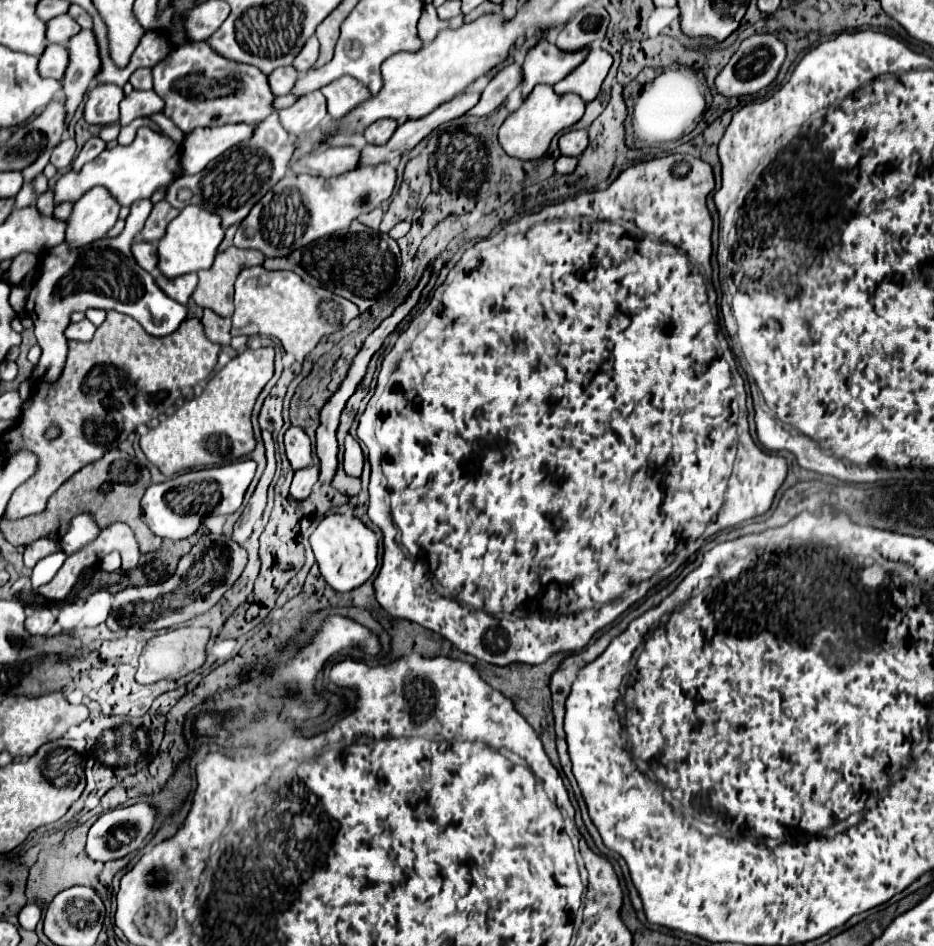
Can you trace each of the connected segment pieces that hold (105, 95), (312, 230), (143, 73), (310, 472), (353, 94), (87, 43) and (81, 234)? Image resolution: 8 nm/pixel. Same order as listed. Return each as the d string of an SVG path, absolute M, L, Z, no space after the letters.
M98 84L94 90L88 92L88 102L84 108L84 120L88 124L108 126L118 122L120 112L118 104L124 98L124 92L116 84Z
M380 164L380 166L368 166L368 168L354 168L354 172L344 172L342 176L334 178L316 178L308 174L298 174L294 178L282 178L252 210L246 220L242 220L234 246L238 248L256 248L268 258L276 256L288 256L296 248L302 248L318 238L330 236L332 234L346 234L350 228L350 222L358 218L364 212L372 212L378 208L384 200L390 198L392 190L396 184L396 166L394 164Z
M138 68L132 76L130 76L130 84L136 90L150 90L152 88L152 70L150 68Z
M308 466L308 468L300 470L300 472L294 472L294 480L292 480L292 486L290 486L290 494L296 500L308 498L312 486L316 484L316 480L318 480L318 468L316 466Z
M342 76L342 78L326 84L322 88L322 94L328 100L328 114L334 120L346 116L358 104L362 104L364 100L370 98L370 90L362 82L358 82L356 78L350 78L350 76Z
M80 30L66 42L66 48L70 52L70 66L66 68L62 84L64 84L66 112L68 112L66 122L70 122L78 104L88 92L94 76L100 70L100 58L92 30Z
M90 188L90 192L74 204L74 212L68 218L66 242L80 248L106 236L106 232L116 224L118 212L120 208L114 204L114 196L110 196L106 188Z

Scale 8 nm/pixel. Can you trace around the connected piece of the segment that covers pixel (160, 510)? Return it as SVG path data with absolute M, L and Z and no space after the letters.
M240 460L226 466L190 470L164 484L152 484L148 486L142 498L144 522L160 538L170 538L170 540L186 538L198 530L200 520L206 514L214 510L218 510L220 514L234 514L242 506L244 494L254 478L254 472L256 472L254 460Z

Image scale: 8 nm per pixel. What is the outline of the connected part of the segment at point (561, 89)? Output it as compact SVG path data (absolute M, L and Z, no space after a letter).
M594 46L588 54L588 58L578 66L574 68L564 80L560 80L558 84L554 84L554 90L558 94L578 94L584 102L592 102L598 92L600 92L600 86L612 66L612 56L602 50L600 46Z

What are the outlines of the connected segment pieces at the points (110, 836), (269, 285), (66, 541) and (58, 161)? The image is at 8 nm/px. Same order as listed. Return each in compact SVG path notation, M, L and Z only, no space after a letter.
M138 802L138 804L132 804L132 806L108 810L92 824L92 828L88 832L86 852L92 860L100 860L100 862L124 858L124 856L128 856L130 852L134 852L142 846L142 842L152 832L154 822L156 822L156 808L148 802Z
M250 266L238 274L236 294L234 294L234 316L232 316L232 334L264 334L280 340L286 352L294 354L302 362L326 334L340 330L350 316L360 314L358 306L350 300L336 296L326 288L310 288L302 278L290 270L270 272L264 266Z
M80 514L78 518L74 518L70 522L70 528L68 528L66 536L60 540L60 548L64 552L68 552L68 554L74 554L82 546L86 546L92 540L96 540L99 531L100 528L94 522L92 514Z
M68 138L68 140L60 142L60 144L52 150L50 164L54 164L58 170L60 170L60 168L66 168L66 166L72 164L74 152L76 152L76 142L74 142L74 138Z

